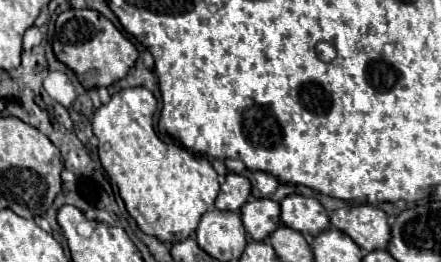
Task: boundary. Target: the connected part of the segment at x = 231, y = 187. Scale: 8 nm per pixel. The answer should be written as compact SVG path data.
M235 172L227 174L225 184L221 186L221 192L215 200L215 206L219 210L231 210L231 212L239 212L239 208L247 202L251 194L251 182Z

